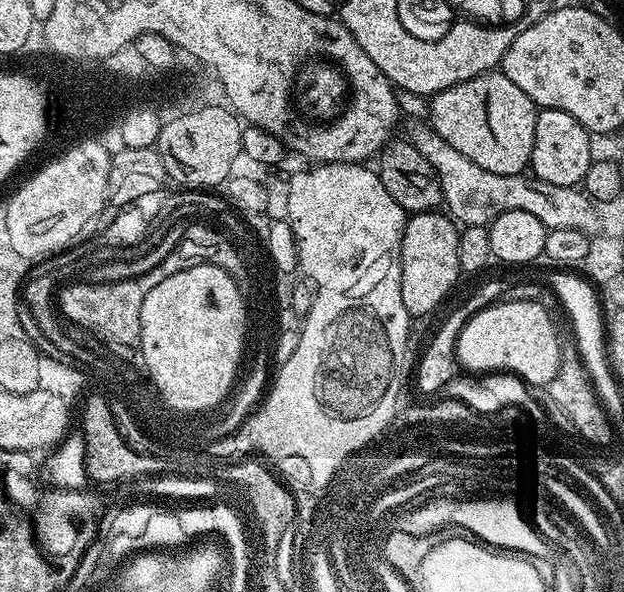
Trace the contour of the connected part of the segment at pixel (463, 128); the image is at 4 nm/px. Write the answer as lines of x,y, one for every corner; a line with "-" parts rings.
501,70
477,75
460,85
452,85
429,100
430,126
452,145
464,153
468,161
476,161
488,173
523,174
530,166
532,137
536,137
536,117
539,108
524,93
512,85

